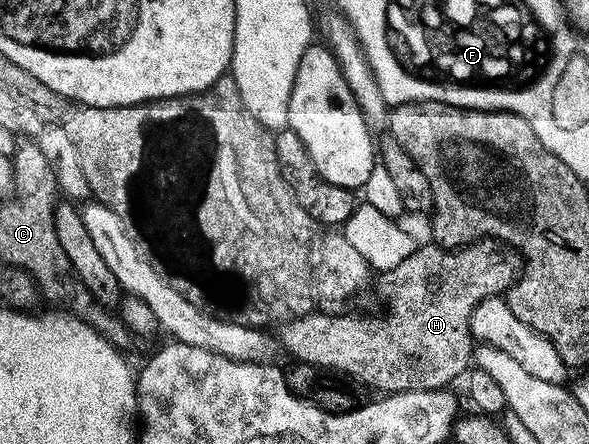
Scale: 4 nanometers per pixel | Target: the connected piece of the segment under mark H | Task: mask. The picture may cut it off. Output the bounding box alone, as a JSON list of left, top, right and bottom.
[280,238,524,394]

